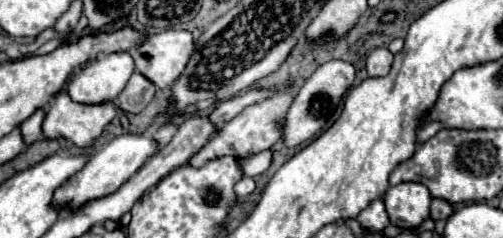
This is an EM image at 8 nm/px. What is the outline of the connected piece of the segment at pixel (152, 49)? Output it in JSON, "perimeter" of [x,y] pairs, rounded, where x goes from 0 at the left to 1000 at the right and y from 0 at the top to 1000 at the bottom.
{"perimeter":[[[324,130],[324,139],[308,139],[284,164],[284,181],[268,206],[260,206],[260,239],[268,248],[268,282],[272,298],[288,307],[288,324],[296,324],[296,340],[304,340],[316,374],[340,366],[348,349],[348,332],[364,307],[380,223],[384,223],[384,147],[376,130]]]}

